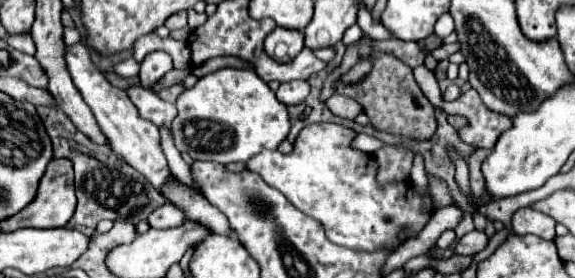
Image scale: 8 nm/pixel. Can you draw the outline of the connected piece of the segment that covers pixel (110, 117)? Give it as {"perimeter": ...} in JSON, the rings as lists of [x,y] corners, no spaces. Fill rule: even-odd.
{"perimeter":[[[76,43],[76,45],[66,45],[64,51],[64,61],[68,67],[68,73],[76,85],[76,89],[80,91],[80,95],[84,97],[84,101],[88,103],[88,107],[92,109],[102,133],[106,133],[108,137],[108,145],[110,149],[120,157],[126,159],[126,163],[130,163],[136,171],[140,171],[156,189],[160,189],[162,183],[166,183],[166,179],[170,177],[170,169],[166,163],[166,157],[160,149],[160,135],[158,135],[158,127],[154,123],[150,123],[148,119],[142,119],[138,115],[138,109],[134,107],[134,103],[130,101],[128,93],[122,89],[116,89],[100,71],[98,67],[92,63],[90,59],[90,51],[86,49],[86,45]]]}

